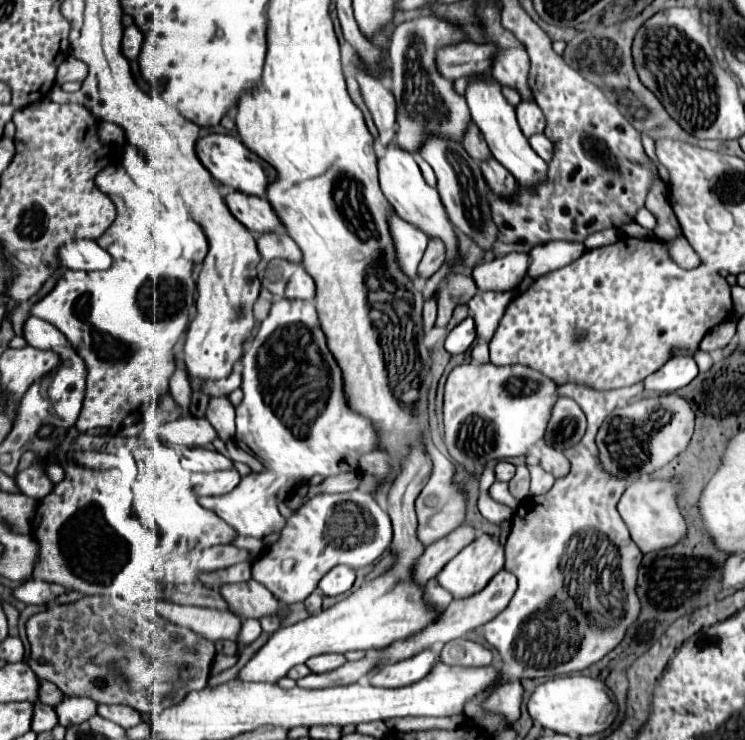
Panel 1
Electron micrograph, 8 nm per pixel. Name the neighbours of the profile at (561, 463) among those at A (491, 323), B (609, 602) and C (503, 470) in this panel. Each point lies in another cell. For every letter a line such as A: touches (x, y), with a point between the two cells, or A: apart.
A: apart
B: touches (570, 465)
C: apart

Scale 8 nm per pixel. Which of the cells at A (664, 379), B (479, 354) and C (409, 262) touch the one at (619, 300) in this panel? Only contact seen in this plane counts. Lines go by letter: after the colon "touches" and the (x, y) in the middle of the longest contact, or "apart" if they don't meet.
A: touches (658, 368)
B: touches (488, 352)
C: apart

